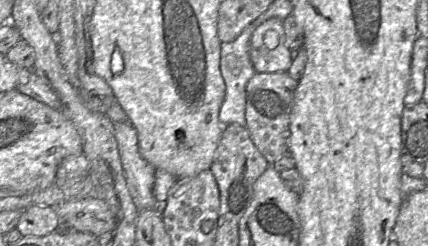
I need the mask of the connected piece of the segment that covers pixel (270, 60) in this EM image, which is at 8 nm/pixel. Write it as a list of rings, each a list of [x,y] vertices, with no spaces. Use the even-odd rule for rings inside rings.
[[[271,18],[259,25],[252,33],[249,54],[257,73],[287,72],[292,59],[285,46],[283,21]]]

